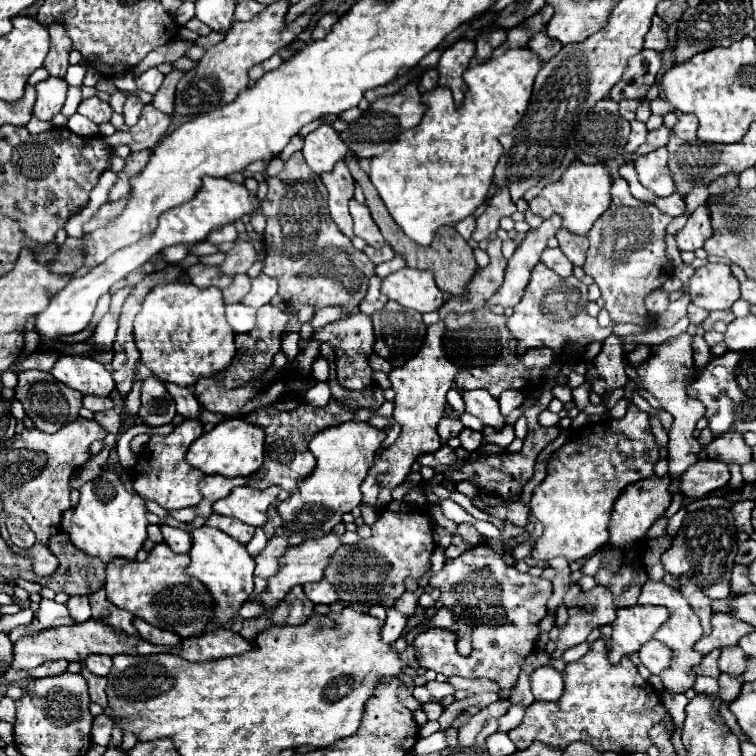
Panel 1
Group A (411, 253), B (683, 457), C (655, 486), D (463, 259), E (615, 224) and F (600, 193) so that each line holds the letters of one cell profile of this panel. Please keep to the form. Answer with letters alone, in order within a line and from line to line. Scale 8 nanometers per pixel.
A D
B
C
E
F

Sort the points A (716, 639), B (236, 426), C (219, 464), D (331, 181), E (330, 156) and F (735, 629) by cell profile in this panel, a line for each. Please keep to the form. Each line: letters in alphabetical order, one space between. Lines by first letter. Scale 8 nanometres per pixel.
A F
B C
D
E

